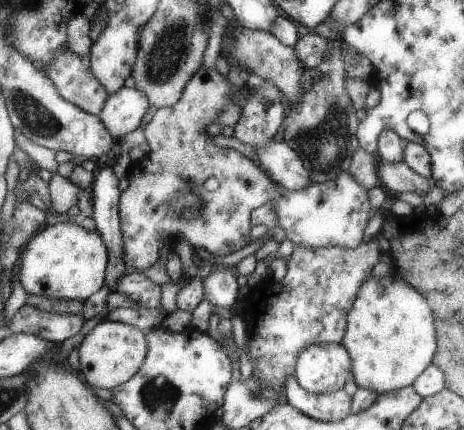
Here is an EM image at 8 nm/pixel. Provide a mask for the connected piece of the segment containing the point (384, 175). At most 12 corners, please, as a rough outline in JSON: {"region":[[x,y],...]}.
{"region":[[403,160],[379,162],[377,177],[395,196],[414,191],[423,197],[434,185]]}

